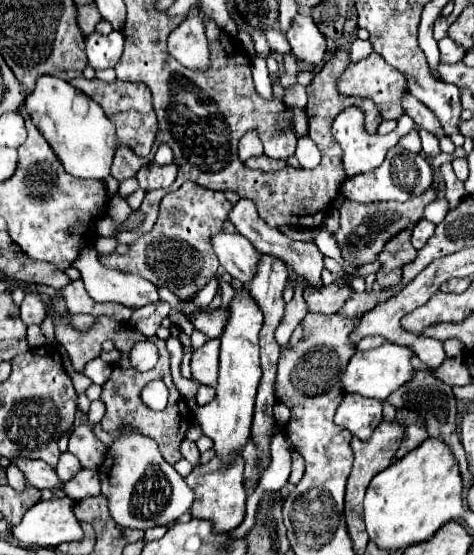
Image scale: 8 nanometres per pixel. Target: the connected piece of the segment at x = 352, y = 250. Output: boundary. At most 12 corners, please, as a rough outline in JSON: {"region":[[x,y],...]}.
{"region":[[437,182],[409,202],[355,204],[339,196],[335,236],[347,264],[377,260],[415,226]]}

